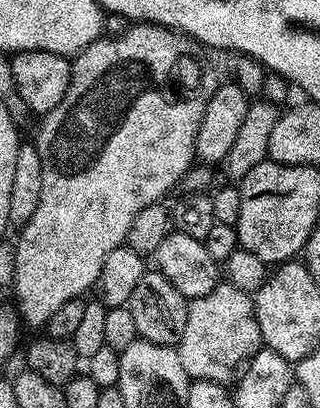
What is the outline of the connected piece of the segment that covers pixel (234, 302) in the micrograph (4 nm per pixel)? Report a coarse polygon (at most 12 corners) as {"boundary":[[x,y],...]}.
{"boundary":[[220,282],[187,305],[191,380],[234,385],[264,347],[255,302]]}

